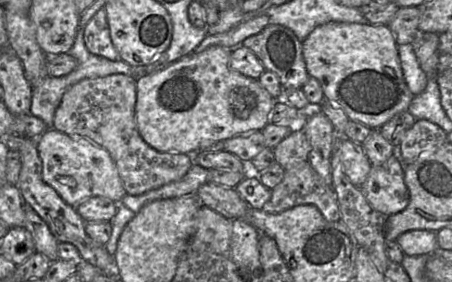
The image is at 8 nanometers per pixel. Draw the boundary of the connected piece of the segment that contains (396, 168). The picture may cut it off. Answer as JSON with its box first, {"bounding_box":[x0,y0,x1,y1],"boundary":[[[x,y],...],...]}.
{"bounding_box":[360,147,410,217],"boundary":[[[395,147],[394,155],[384,164],[372,166],[360,188],[371,207],[386,217],[402,212],[410,202],[410,193],[404,180],[404,167],[400,147]]]}

